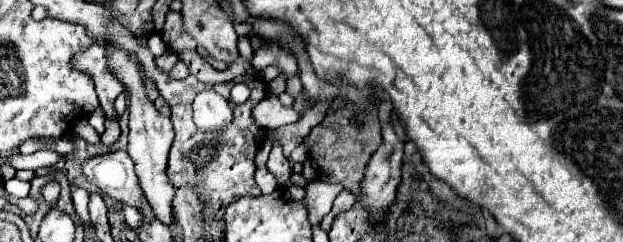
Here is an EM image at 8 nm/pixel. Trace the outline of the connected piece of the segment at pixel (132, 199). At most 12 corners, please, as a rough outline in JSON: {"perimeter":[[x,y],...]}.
{"perimeter":[[126,149],[86,159],[82,173],[102,193],[152,217]]}

